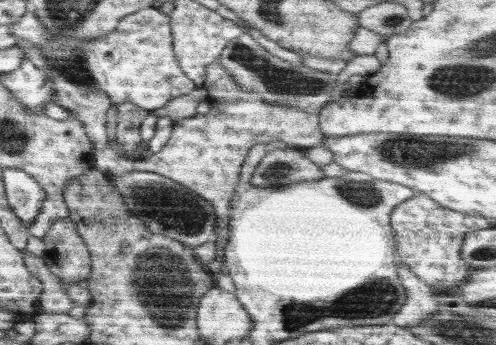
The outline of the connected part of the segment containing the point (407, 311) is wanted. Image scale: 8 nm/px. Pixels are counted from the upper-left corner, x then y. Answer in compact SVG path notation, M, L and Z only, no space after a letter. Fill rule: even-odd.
M401 264L396 265L399 268L399 276L401 276L401 284L407 291L407 300L397 316L393 316L393 324L397 324L400 327L415 326L415 324L421 324L425 322L427 318L431 318L433 314L441 312L441 306L433 290L427 286L426 282L423 282L421 278L415 278L415 274L411 270L407 270L407 266Z

